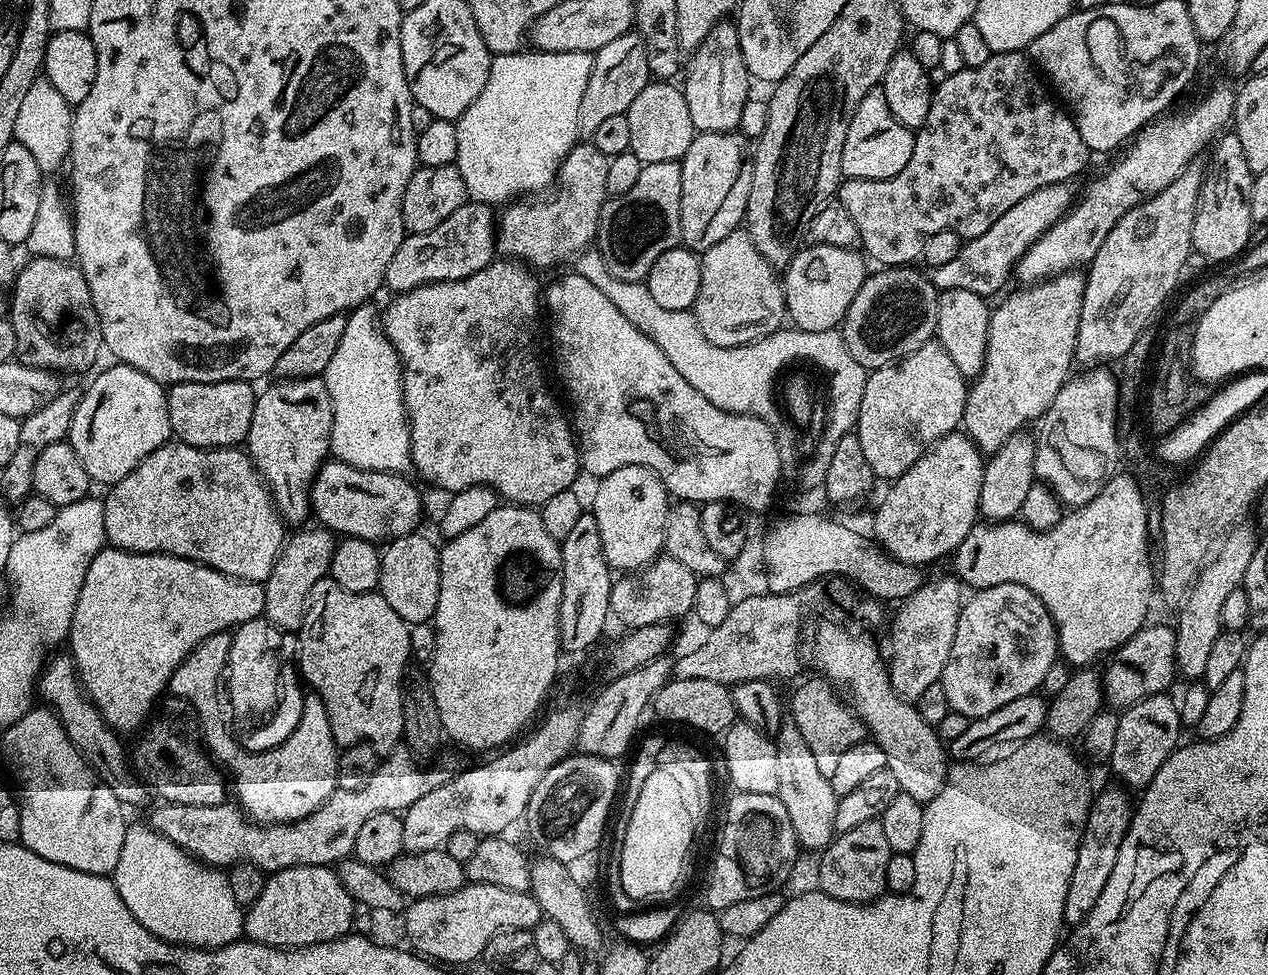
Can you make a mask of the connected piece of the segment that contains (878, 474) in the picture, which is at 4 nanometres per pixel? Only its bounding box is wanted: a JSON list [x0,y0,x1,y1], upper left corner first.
[854,342,969,482]

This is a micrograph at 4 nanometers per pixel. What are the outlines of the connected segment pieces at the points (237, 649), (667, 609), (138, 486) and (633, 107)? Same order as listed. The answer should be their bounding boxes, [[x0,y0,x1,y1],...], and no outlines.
[[226,618,286,718],[610,554,697,630],[103,442,286,582],[628,82,697,164]]

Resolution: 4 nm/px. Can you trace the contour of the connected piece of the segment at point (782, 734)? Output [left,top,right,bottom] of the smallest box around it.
[774,714,839,850]

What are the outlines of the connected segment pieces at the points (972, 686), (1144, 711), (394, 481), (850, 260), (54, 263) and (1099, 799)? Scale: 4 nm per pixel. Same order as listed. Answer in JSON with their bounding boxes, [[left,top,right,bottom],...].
[[942,584,1058,718],[1110,694,1181,789],[312,458,424,542],[782,244,866,332],[10,256,104,372],[1064,787,1134,925]]

